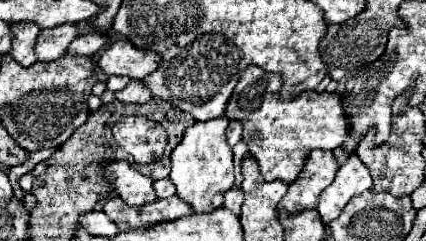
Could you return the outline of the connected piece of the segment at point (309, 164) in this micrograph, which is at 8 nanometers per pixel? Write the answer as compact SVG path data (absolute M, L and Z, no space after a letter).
M316 149L308 155L298 179L288 185L288 193L278 203L278 211L298 213L318 207L318 195L334 181L338 165L332 151Z

